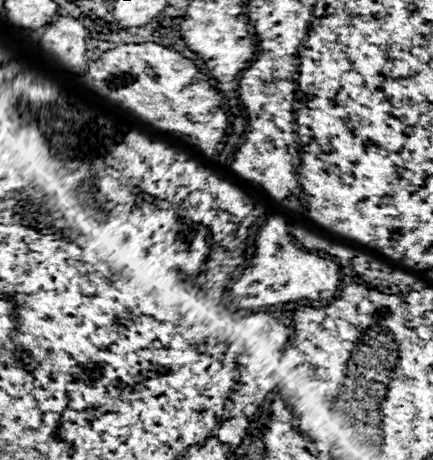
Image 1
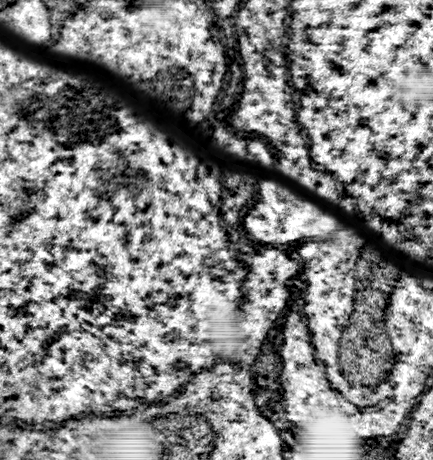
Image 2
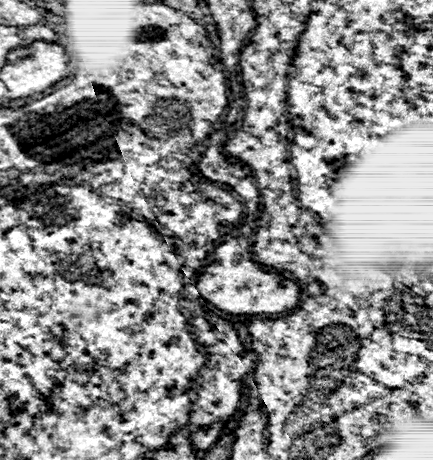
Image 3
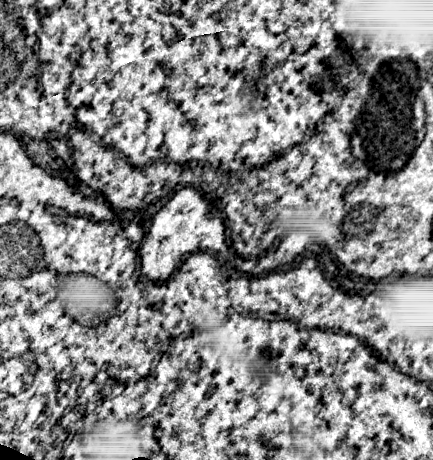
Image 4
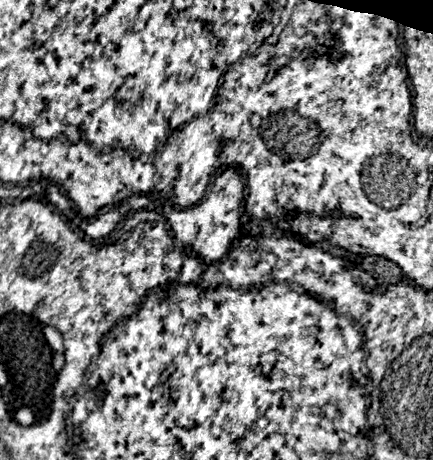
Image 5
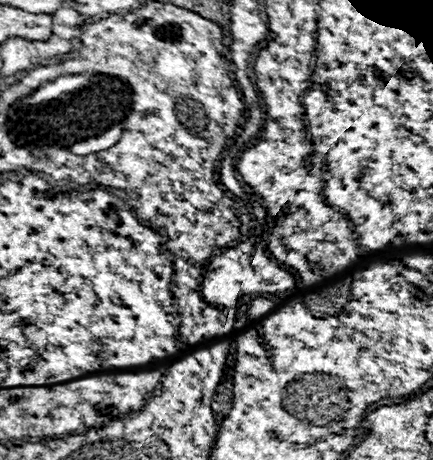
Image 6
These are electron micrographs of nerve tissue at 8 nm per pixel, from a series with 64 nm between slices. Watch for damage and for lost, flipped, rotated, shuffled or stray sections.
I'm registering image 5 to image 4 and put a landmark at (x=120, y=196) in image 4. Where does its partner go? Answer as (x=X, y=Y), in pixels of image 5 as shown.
(x=283, y=242)

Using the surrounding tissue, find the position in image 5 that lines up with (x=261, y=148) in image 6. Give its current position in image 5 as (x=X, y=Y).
(x=78, y=190)

